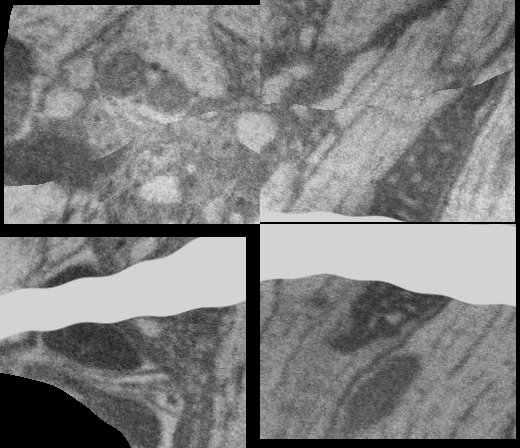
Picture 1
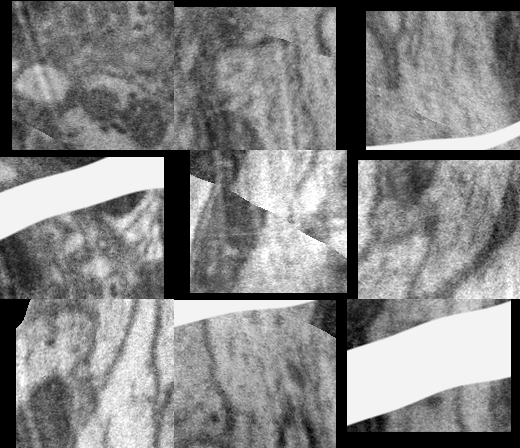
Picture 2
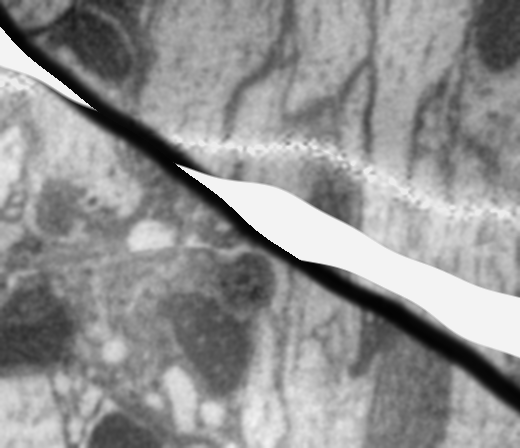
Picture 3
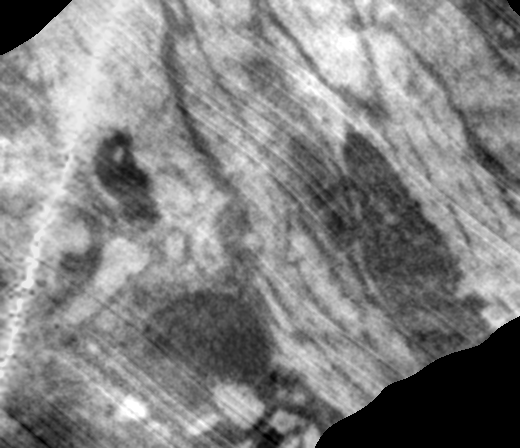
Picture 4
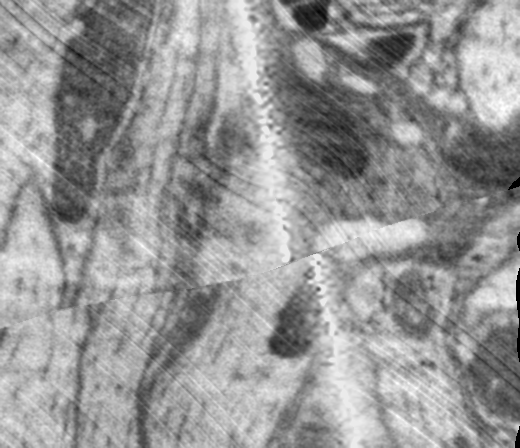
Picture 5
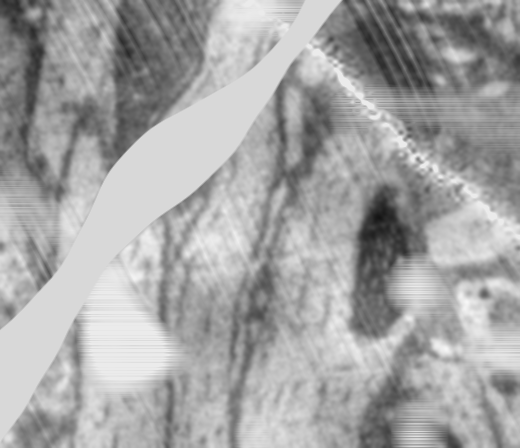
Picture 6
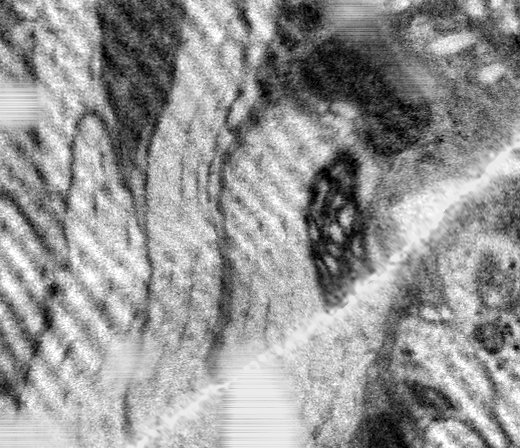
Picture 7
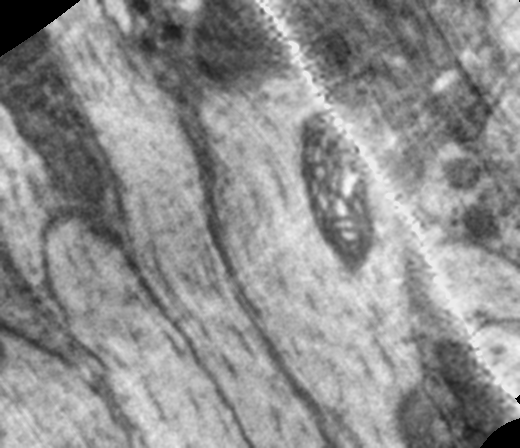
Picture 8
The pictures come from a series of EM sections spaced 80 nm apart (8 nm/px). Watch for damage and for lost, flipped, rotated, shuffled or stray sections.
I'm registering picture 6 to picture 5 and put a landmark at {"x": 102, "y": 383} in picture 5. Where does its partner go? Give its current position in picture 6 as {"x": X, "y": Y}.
{"x": 185, "y": 413}

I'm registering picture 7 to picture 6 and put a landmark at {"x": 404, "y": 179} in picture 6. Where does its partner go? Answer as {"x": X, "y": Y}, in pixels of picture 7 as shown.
{"x": 356, "y": 164}

